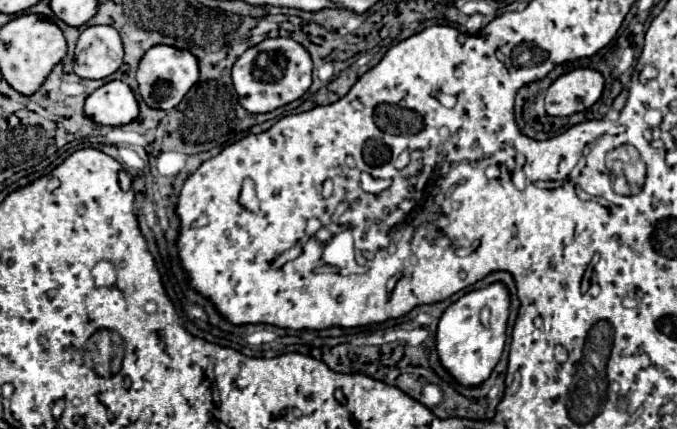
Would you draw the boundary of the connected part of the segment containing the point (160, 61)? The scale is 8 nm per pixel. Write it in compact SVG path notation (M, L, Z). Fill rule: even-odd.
M156 45L156 47L148 49L144 53L144 57L140 59L136 81L140 87L140 95L148 107L160 109L160 111L170 111L184 99L184 95L198 81L196 57L184 49L174 49L168 45Z

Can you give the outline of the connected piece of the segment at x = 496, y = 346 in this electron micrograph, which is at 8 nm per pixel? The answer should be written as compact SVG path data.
M492 283L484 289L476 289L452 303L438 321L436 329L436 351L438 361L456 379L464 381L464 387L482 385L494 371L506 343L506 321L508 321L510 297L504 283Z

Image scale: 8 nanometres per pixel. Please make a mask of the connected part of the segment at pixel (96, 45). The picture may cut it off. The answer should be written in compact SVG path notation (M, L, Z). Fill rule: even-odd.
M86 27L76 43L74 73L82 79L106 79L122 65L122 57L122 39L114 27Z

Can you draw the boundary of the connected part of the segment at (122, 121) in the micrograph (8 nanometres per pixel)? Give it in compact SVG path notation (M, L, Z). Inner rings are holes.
M110 81L88 95L84 113L98 125L126 125L138 115L138 103L132 89L122 81Z

